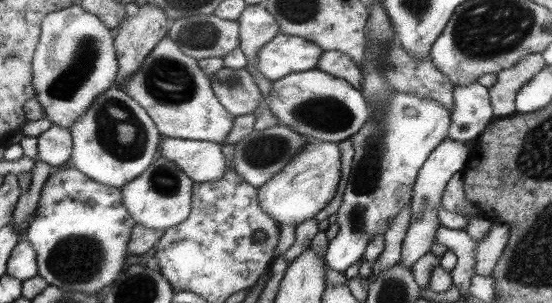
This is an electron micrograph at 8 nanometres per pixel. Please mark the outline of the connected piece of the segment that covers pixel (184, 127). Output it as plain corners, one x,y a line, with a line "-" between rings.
167,34
155,44
141,67
121,83
121,91
146,111
162,137
224,144
233,127
234,116
218,102
196,59
187,57

